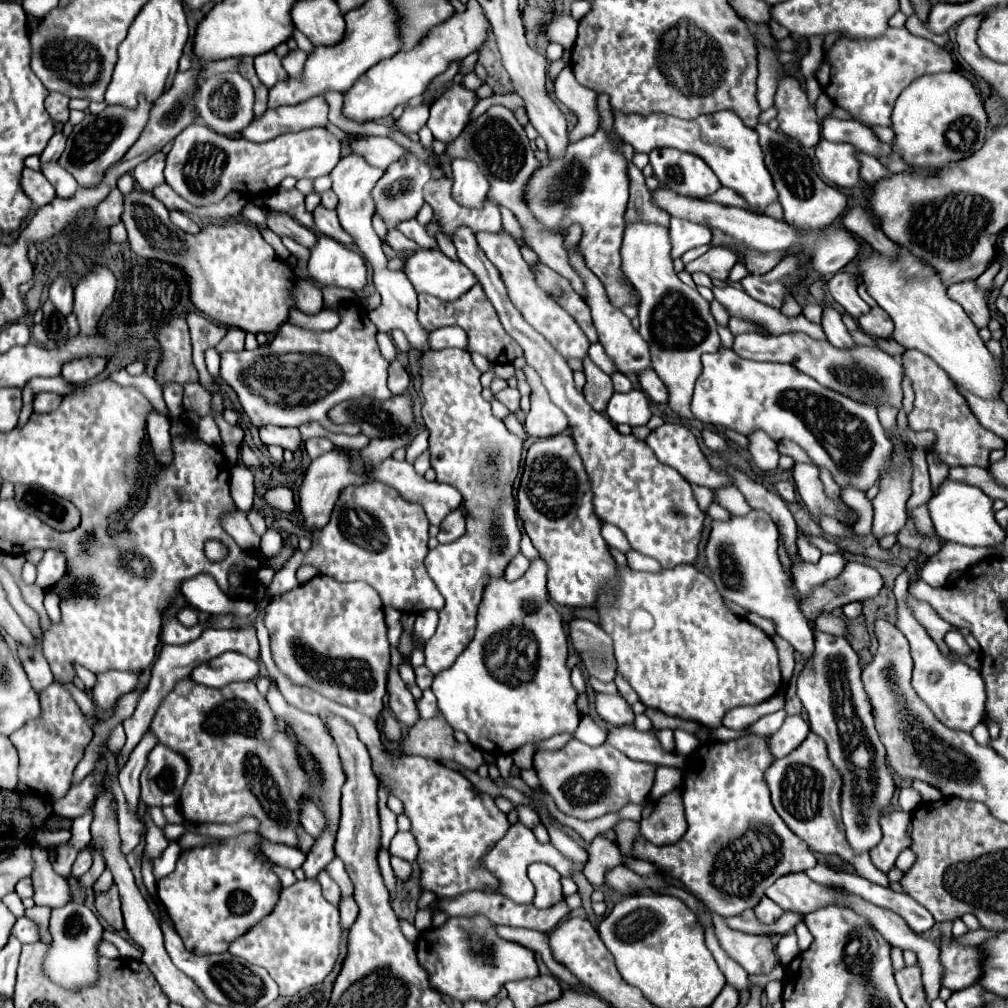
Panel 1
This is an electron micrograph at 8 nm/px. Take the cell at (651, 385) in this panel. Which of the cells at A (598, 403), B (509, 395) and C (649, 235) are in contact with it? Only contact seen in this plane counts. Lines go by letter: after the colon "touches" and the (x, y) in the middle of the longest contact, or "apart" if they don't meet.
A: apart
B: apart
C: touches (663, 383)

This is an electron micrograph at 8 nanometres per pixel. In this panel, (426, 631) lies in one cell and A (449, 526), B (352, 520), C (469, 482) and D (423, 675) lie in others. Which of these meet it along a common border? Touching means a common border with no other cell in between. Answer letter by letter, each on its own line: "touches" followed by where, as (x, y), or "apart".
A: apart
B: touches (427, 609)
C: touches (435, 630)
D: apart

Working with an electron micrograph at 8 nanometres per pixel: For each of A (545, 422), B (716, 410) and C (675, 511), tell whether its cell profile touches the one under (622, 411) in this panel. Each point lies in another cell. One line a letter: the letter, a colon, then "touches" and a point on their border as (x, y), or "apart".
A: apart
B: apart
C: touches (609, 420)

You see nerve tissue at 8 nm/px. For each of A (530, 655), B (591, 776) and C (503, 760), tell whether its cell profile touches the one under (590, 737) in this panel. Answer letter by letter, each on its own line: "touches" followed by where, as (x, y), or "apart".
A: touches (577, 725)
B: touches (589, 744)
C: apart

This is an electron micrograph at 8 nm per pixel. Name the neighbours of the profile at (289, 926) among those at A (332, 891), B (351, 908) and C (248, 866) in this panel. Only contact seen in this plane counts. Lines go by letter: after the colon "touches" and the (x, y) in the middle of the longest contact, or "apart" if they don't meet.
A: touches (324, 896)
B: touches (339, 918)
C: touches (258, 922)

